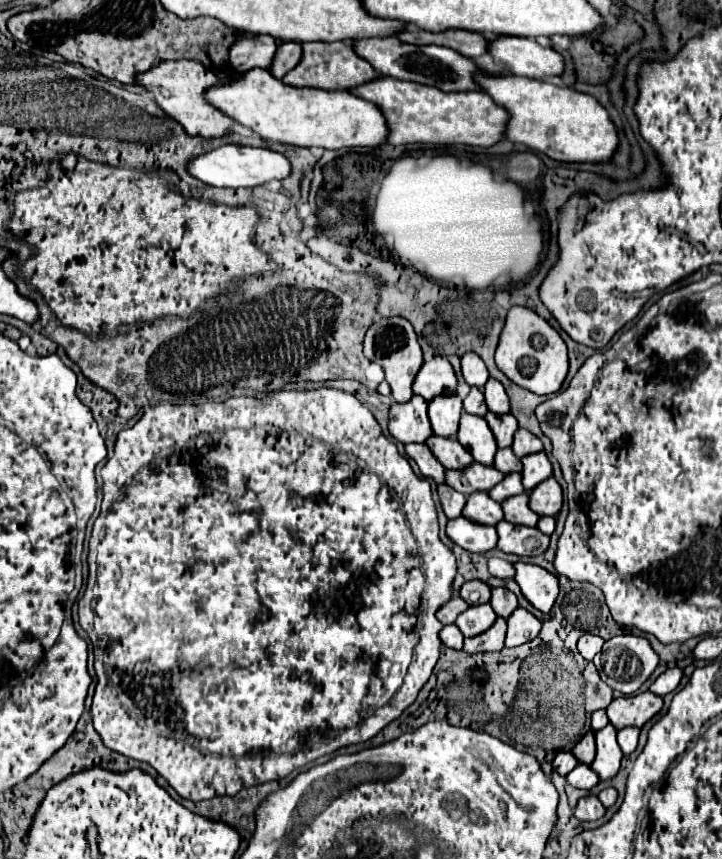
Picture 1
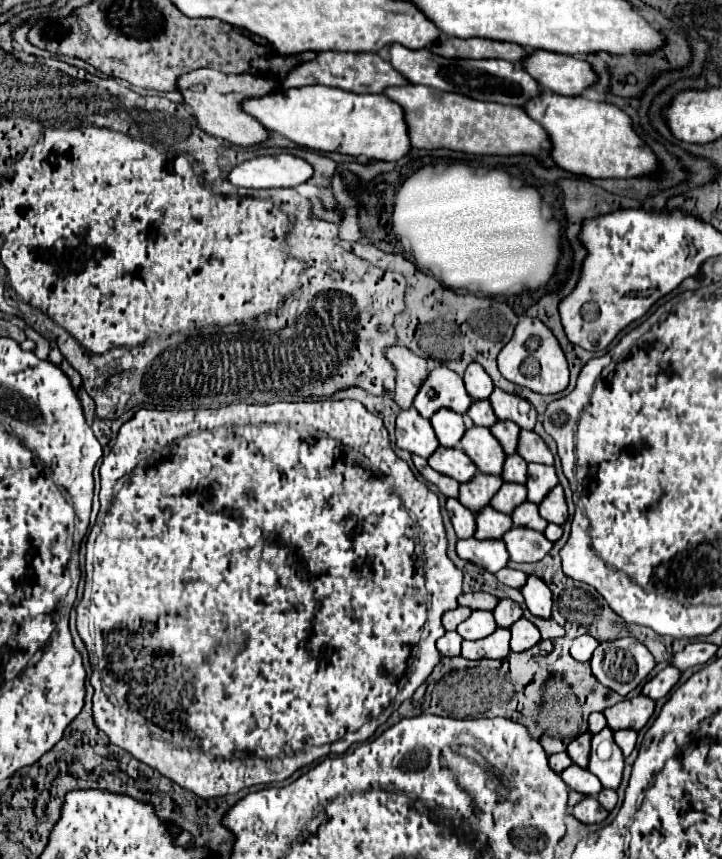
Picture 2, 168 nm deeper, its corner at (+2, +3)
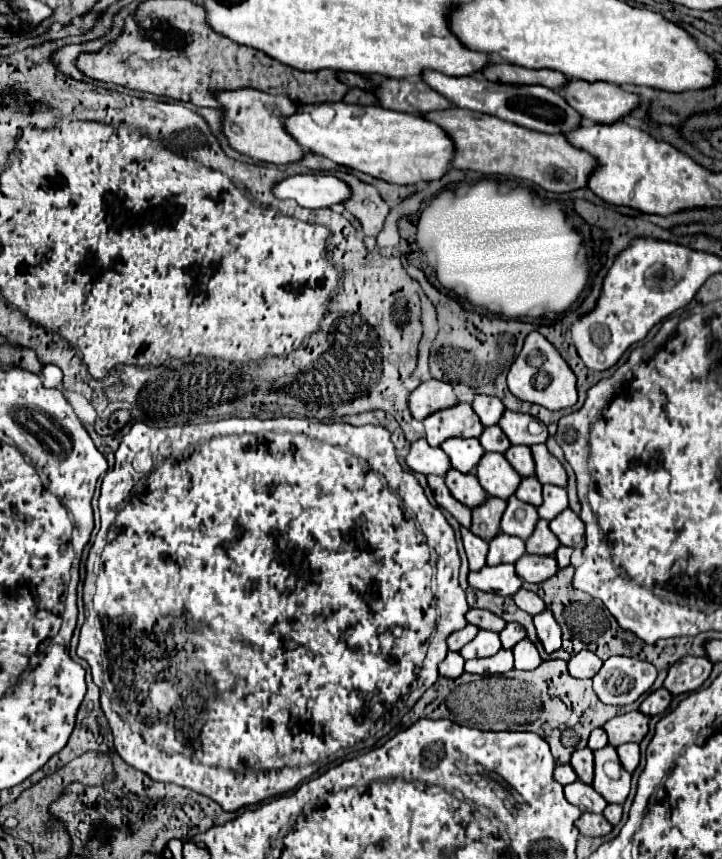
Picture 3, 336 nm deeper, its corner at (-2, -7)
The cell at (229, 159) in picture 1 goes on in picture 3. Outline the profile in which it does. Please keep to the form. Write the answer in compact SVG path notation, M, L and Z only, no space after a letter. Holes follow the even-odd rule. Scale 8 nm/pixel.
M298 174L282 180L274 194L282 200L296 200L302 208L318 210L318 208L330 208L334 204L344 204L352 198L352 188L332 176L332 174Z

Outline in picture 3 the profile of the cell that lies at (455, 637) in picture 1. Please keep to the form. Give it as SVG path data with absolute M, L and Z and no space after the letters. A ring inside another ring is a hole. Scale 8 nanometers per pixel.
M448 652L448 656L438 664L438 670L440 670L440 676L456 680L464 674L464 660L458 652Z

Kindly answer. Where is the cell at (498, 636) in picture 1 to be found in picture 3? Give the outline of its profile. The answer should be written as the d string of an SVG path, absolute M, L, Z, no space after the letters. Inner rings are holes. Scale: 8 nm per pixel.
M500 650L498 654L490 656L490 660L468 660L466 672L470 674L504 674L514 668L512 650Z

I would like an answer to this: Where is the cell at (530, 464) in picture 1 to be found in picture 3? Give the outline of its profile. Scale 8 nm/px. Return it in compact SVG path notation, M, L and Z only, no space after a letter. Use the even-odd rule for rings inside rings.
M552 484L544 486L544 502L538 508L538 516L544 520L554 520L562 510L568 508L568 494L564 488L554 488Z

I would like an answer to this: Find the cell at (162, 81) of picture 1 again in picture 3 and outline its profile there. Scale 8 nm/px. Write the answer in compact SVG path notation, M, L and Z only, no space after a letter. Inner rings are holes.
M244 88L238 92L222 92L218 100L228 114L228 118L224 118L224 134L234 150L270 164L290 164L304 158L304 148L294 142L294 138L284 128L284 118L296 112L296 104L290 98Z

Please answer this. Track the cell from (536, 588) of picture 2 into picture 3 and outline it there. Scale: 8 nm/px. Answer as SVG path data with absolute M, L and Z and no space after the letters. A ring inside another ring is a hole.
M546 610L542 616L536 616L536 618L534 618L534 624L536 624L538 640L542 642L544 650L546 650L548 654L560 650L560 646L562 646L562 630L560 630L558 622L554 620L552 612Z

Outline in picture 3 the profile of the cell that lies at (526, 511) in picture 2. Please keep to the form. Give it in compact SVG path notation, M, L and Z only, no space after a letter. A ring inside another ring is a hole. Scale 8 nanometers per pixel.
M540 520L536 524L534 536L530 536L530 540L526 542L526 552L528 554L538 554L538 556L554 556L558 546L560 546L560 540L552 534L548 522Z

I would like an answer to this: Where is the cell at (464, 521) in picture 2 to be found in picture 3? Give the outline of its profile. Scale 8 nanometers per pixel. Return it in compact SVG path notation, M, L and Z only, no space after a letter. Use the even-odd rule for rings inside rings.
M462 528L462 540L464 540L464 548L466 548L466 556L470 562L470 570L478 572L486 566L486 554L488 554L488 542L474 536L470 530Z

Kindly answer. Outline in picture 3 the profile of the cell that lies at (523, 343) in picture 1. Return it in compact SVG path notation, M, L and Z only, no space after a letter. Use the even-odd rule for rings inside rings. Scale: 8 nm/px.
M540 332L528 334L522 352L518 354L516 362L508 372L508 388L516 398L544 406L548 410L564 410L574 406L578 400L574 372L568 368L566 360L558 354L558 350Z

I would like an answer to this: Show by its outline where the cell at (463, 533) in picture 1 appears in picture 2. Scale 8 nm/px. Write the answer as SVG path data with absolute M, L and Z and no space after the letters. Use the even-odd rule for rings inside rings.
M460 538L456 544L456 552L460 558L470 560L490 572L500 570L508 562L508 554L504 548L504 540L476 540L476 538Z

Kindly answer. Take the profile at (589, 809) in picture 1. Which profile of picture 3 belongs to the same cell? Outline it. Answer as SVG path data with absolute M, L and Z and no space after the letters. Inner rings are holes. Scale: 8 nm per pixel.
M582 814L576 820L576 828L582 836L606 836L612 830L612 826L602 814Z

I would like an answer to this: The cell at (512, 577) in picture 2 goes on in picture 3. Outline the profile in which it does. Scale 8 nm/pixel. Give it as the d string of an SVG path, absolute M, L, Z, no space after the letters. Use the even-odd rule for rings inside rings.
M520 588L518 594L514 594L514 600L516 600L518 608L522 608L524 612L528 612L530 616L536 616L536 614L540 614L540 612L546 610L544 600L540 600L538 594L534 594L530 590L524 590L524 588Z

